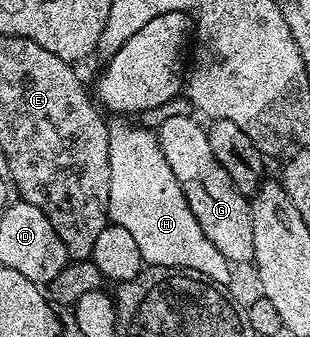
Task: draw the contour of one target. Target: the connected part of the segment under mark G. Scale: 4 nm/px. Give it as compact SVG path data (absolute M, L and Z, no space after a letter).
M172 115L162 120L158 126L160 148L209 241L228 259L229 264L251 264L255 260L255 249L249 196L235 187L230 173L218 163L218 158L214 157L210 149L210 137L205 124L199 118L196 119L188 115Z

